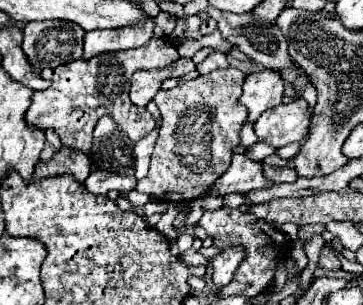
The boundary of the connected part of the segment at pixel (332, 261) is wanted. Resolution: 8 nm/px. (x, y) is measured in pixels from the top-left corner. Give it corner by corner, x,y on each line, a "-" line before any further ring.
324,245
322,251
320,251
318,267
322,267
322,269
340,269
340,259
336,257
336,253
328,245

